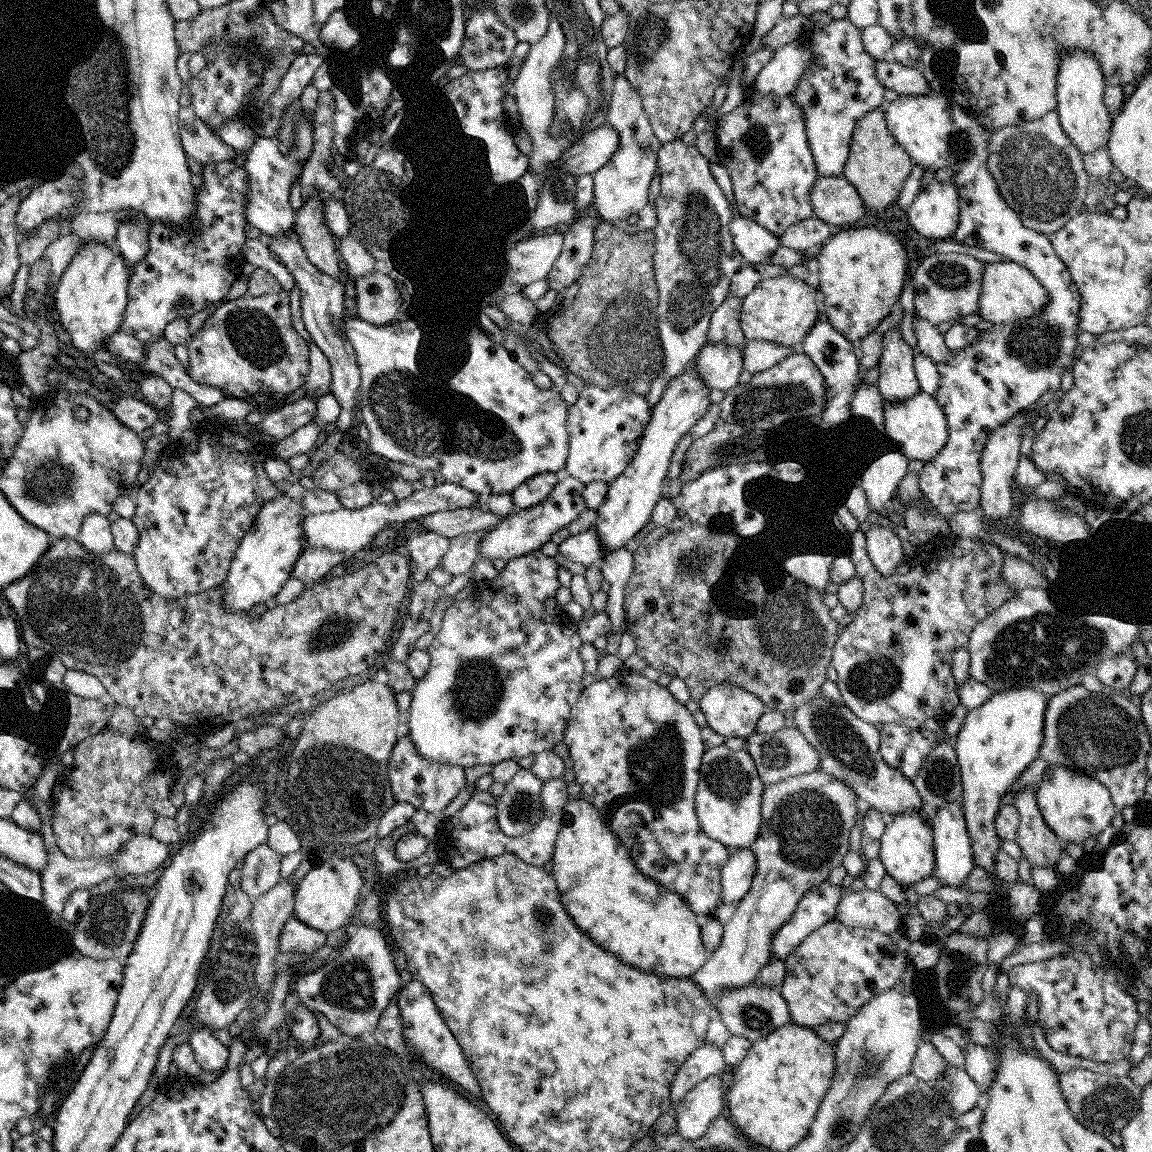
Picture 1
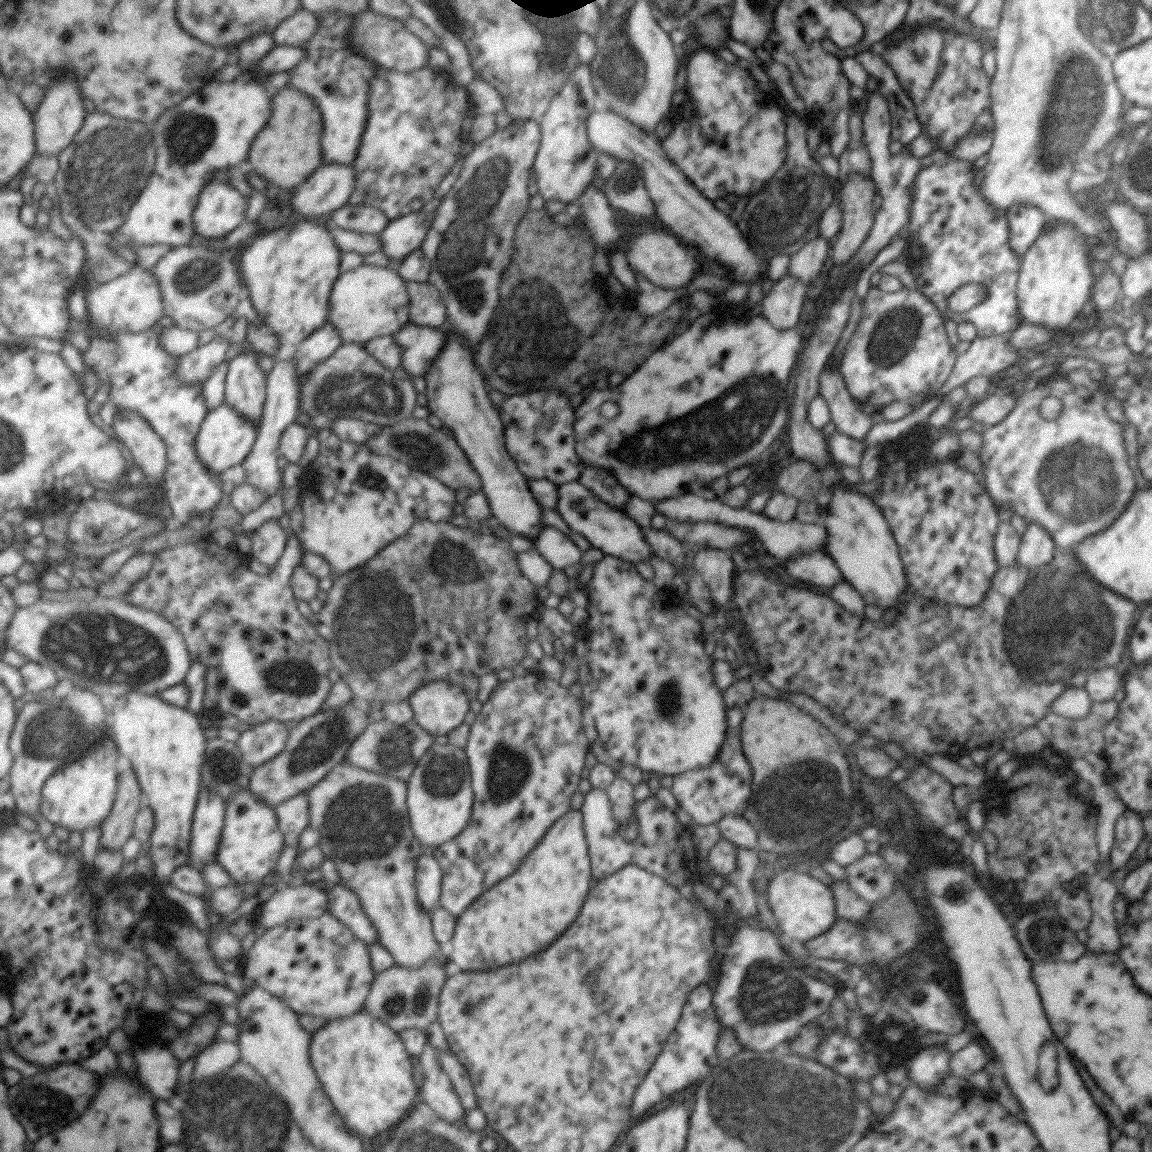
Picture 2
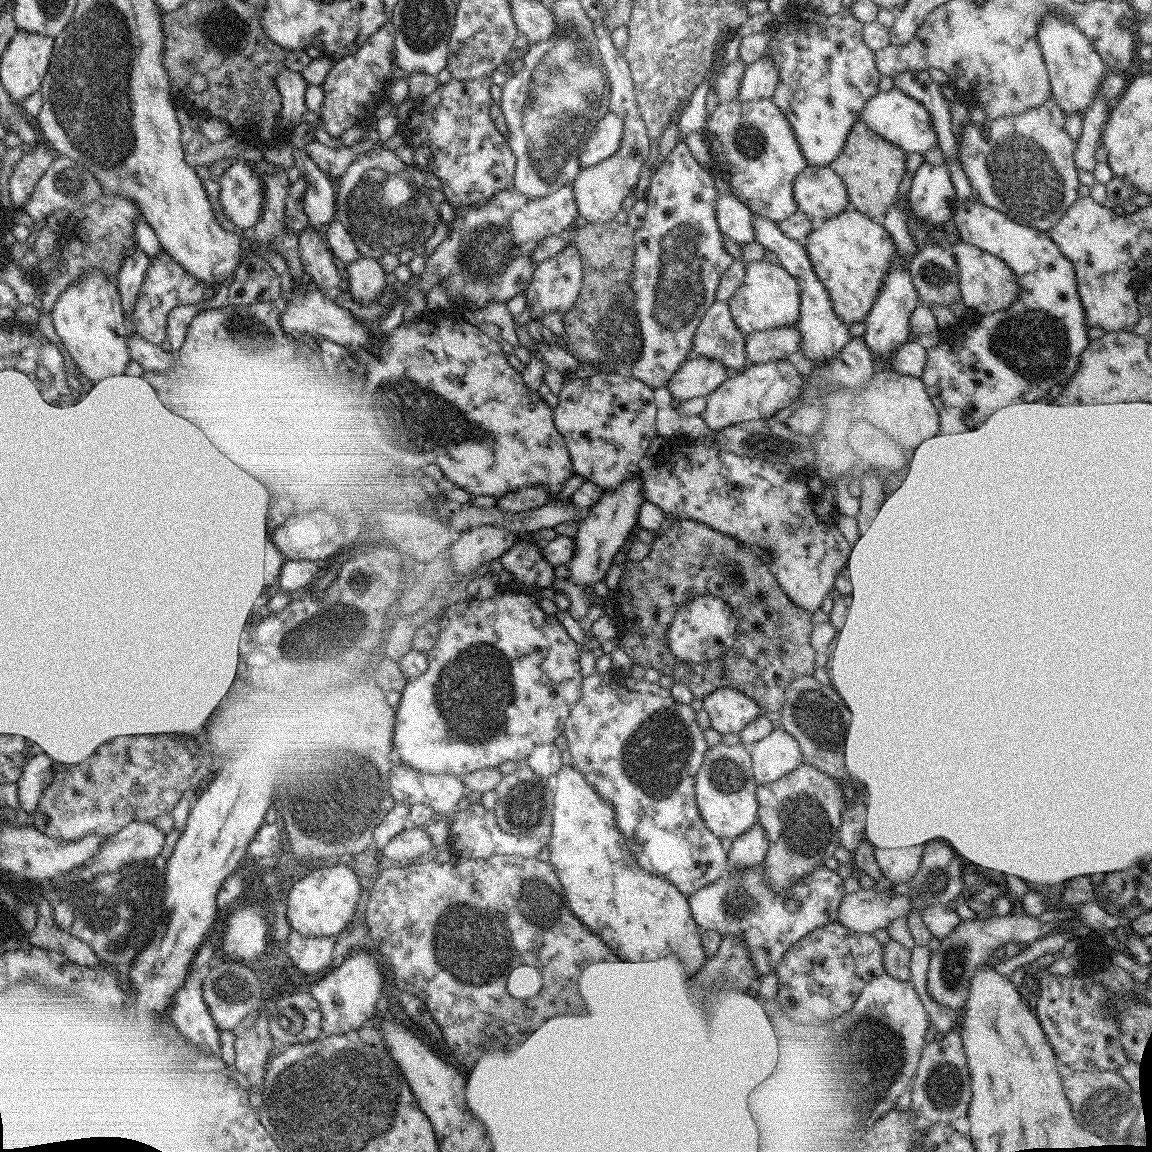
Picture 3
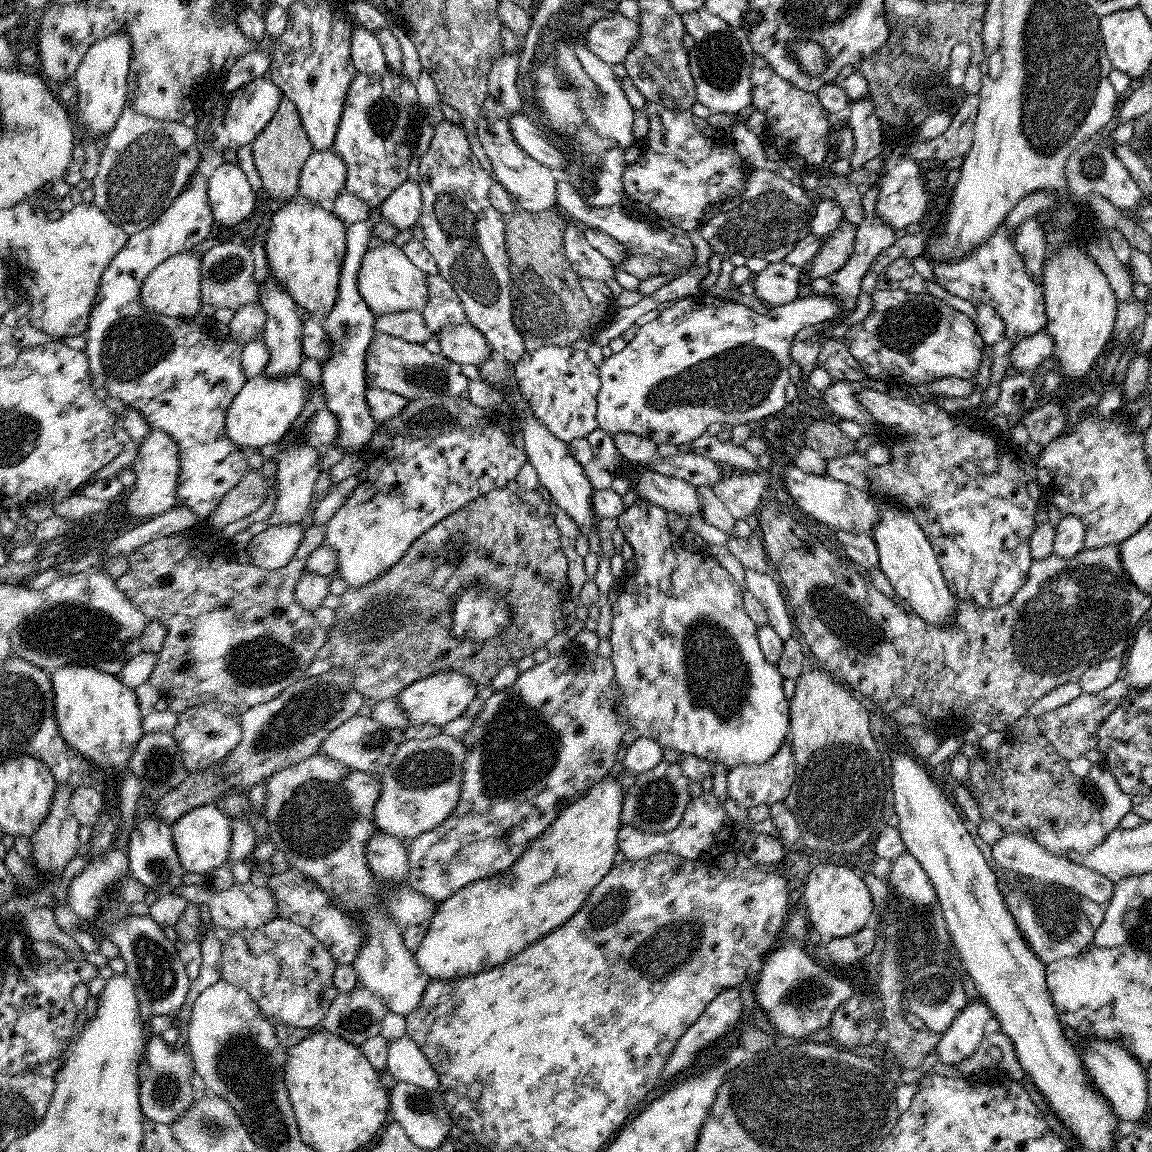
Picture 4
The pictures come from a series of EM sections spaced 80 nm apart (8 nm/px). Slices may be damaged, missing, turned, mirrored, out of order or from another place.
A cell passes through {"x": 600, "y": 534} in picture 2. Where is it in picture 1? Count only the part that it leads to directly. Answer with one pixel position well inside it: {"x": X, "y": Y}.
{"x": 523, "y": 532}

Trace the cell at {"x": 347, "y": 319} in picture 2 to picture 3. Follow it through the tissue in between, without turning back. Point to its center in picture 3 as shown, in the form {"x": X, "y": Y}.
{"x": 770, "y": 298}

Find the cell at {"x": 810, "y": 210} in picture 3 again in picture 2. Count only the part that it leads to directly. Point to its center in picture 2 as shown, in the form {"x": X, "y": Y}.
{"x": 326, "y": 190}

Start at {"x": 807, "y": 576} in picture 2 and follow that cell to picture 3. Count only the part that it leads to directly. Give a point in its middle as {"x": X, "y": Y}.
{"x": 295, "y": 575}

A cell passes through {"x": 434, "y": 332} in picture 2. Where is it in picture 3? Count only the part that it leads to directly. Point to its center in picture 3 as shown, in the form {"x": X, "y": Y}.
{"x": 699, "y": 376}

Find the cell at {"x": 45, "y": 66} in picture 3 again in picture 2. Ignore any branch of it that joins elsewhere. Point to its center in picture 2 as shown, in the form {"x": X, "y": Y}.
{"x": 1146, "y": 75}

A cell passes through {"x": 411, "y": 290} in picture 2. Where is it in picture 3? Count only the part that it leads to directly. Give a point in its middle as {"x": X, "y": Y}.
{"x": 717, "y": 338}

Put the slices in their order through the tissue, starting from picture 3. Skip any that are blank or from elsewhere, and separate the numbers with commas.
3, 4, 1, 2

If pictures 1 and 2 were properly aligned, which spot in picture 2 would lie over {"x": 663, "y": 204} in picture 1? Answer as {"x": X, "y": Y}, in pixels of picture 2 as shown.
{"x": 526, "y": 185}

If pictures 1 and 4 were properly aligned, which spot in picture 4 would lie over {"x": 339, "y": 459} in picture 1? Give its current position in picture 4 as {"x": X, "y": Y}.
{"x": 814, "y": 425}

